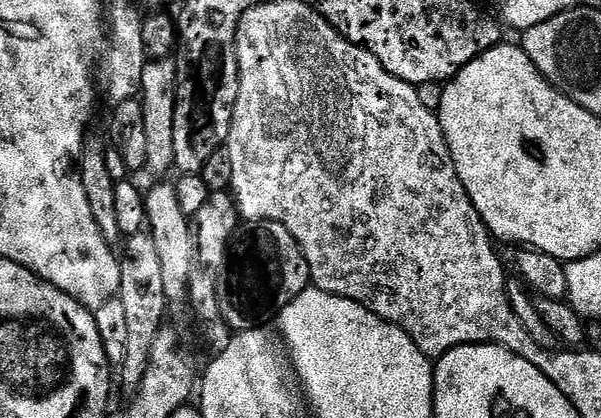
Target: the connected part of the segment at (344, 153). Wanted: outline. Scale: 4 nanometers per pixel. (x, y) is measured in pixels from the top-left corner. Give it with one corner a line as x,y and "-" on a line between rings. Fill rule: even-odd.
330,25
326,28
326,49
318,49
318,73
312,73
316,67
316,57
304,59
302,67
300,61
288,63
296,69
296,73
278,73
280,77
292,77
292,89
286,91
286,109
248,109
252,113
246,113
242,119
244,125
233,120
229,122
230,138
226,141
226,153
230,156
230,185
232,196
237,204
239,214
246,219
261,219
263,221
279,221
292,231
292,235
298,240
298,246
306,256
306,262
310,264
310,279
313,288
323,289
325,293
331,293
344,299
352,299
360,303
368,311
372,311
380,319
391,321
399,325
420,347
420,351
428,358
437,359
457,345
481,345
489,343
492,345
503,345
508,351
528,359
528,363
536,366
548,378
560,379
564,375
564,365
578,365
576,363
576,351
562,351
566,353
551,352
551,350
540,347
532,335
520,323
520,319
512,311
510,306
510,294
508,292
508,280
506,273
502,270
502,261
494,250
495,242
492,234
482,221
482,216
476,211
464,183
458,178
458,172
454,166
454,160
450,149
446,146
446,137
442,133
442,122
438,120
437,112
422,102
422,97
415,86
402,81
396,75
392,75
381,65
370,52
360,45
354,45
347,37
342,37

